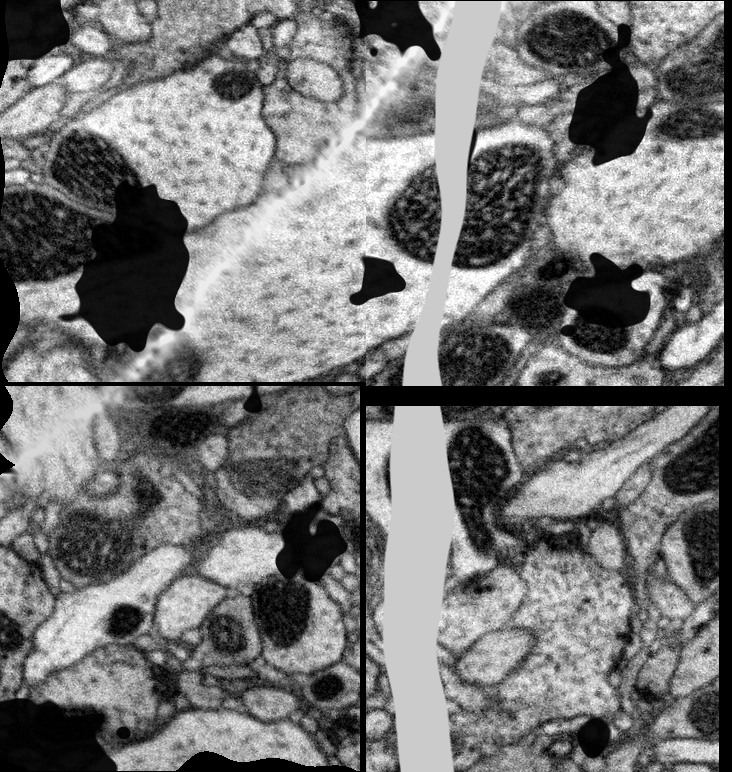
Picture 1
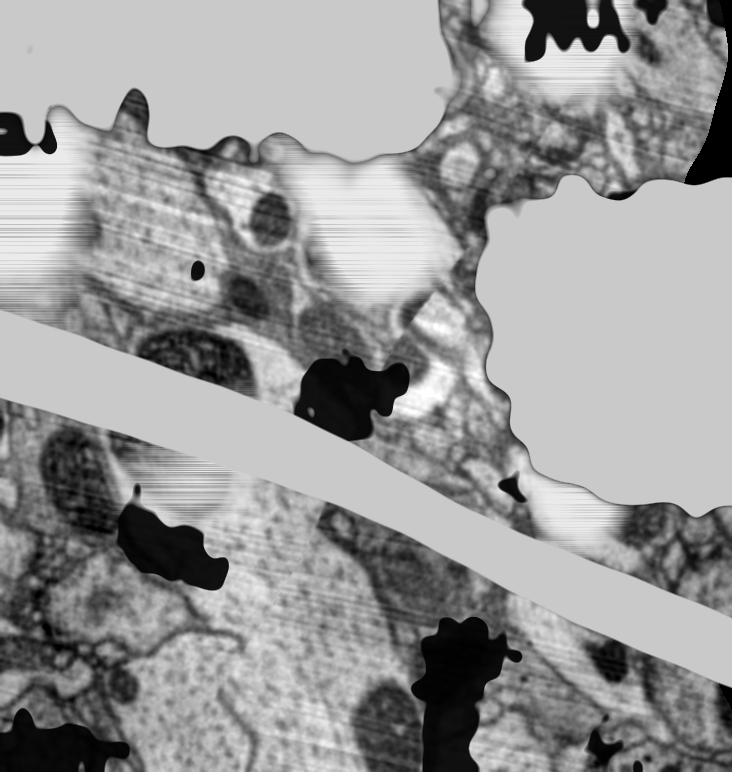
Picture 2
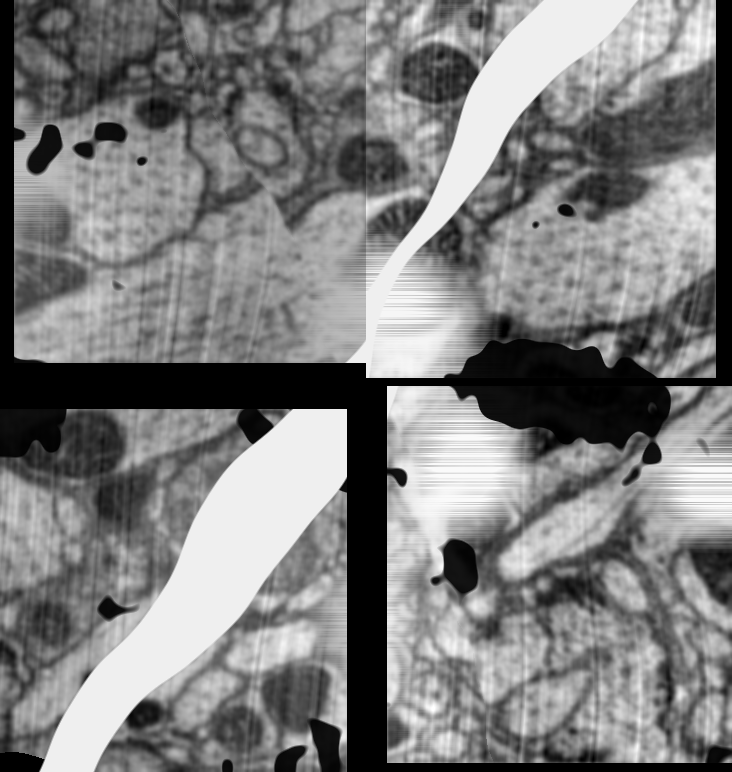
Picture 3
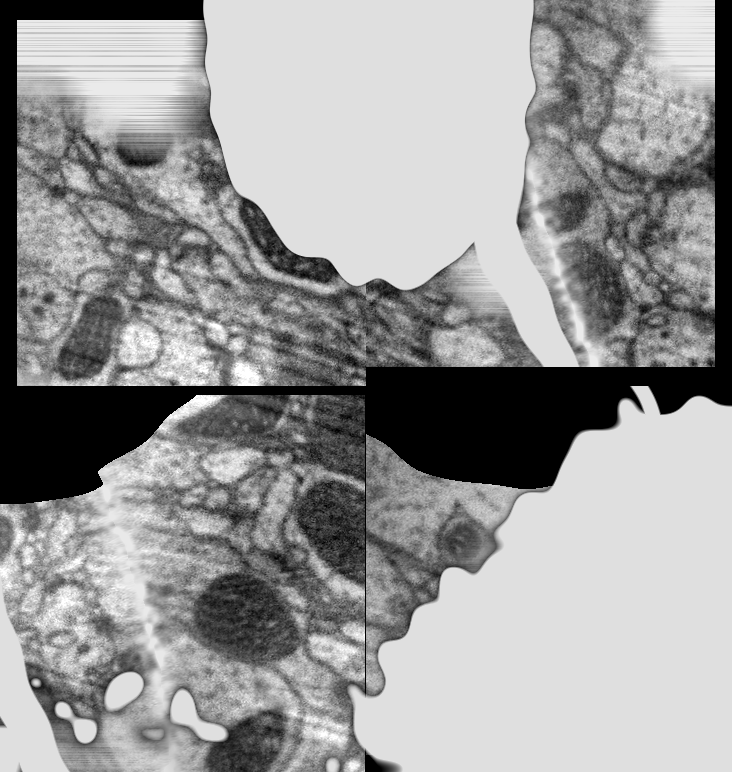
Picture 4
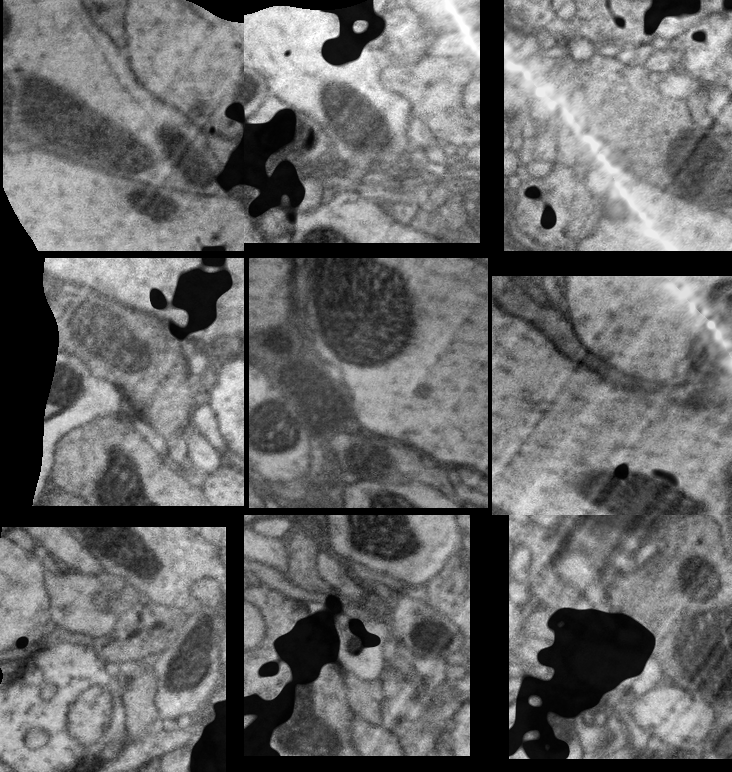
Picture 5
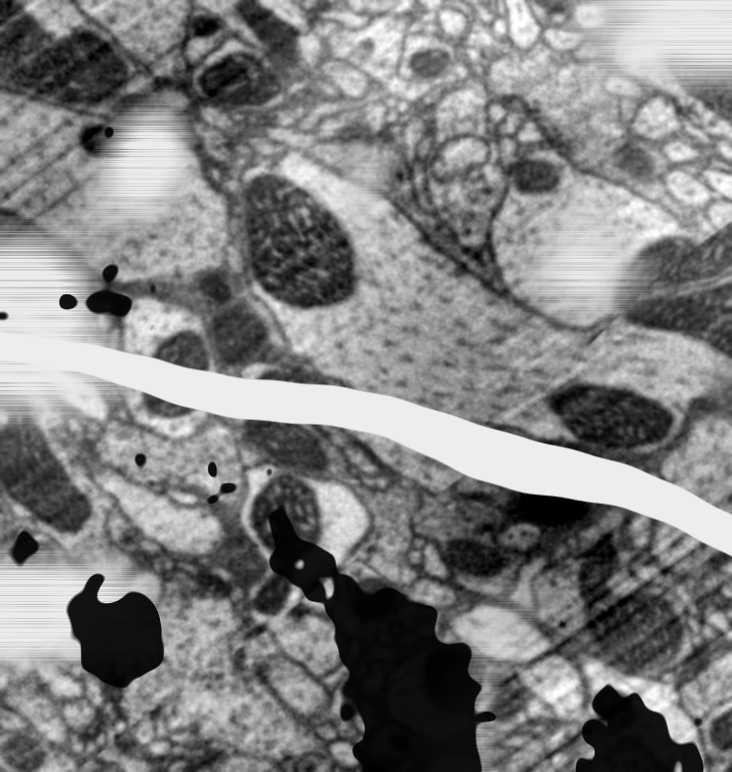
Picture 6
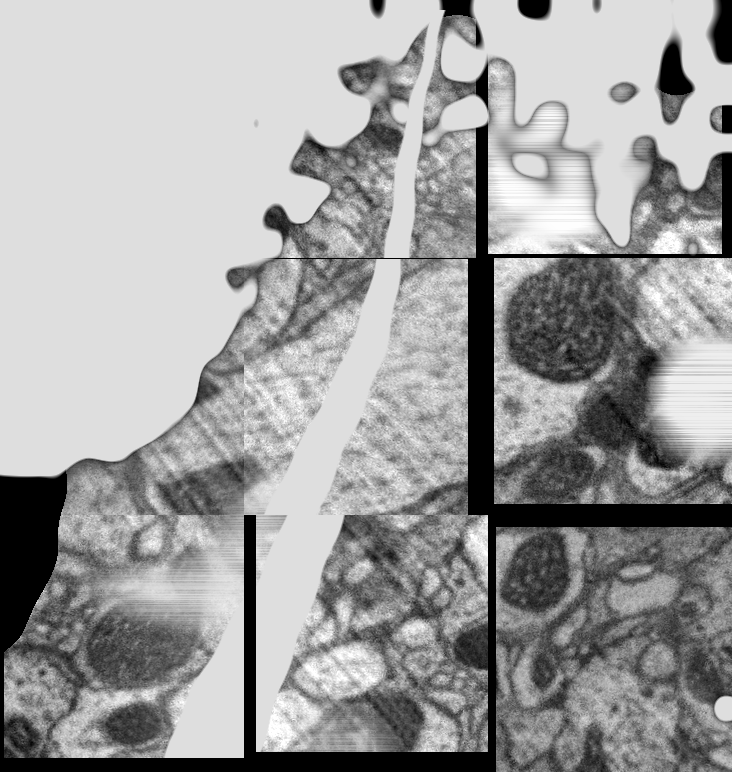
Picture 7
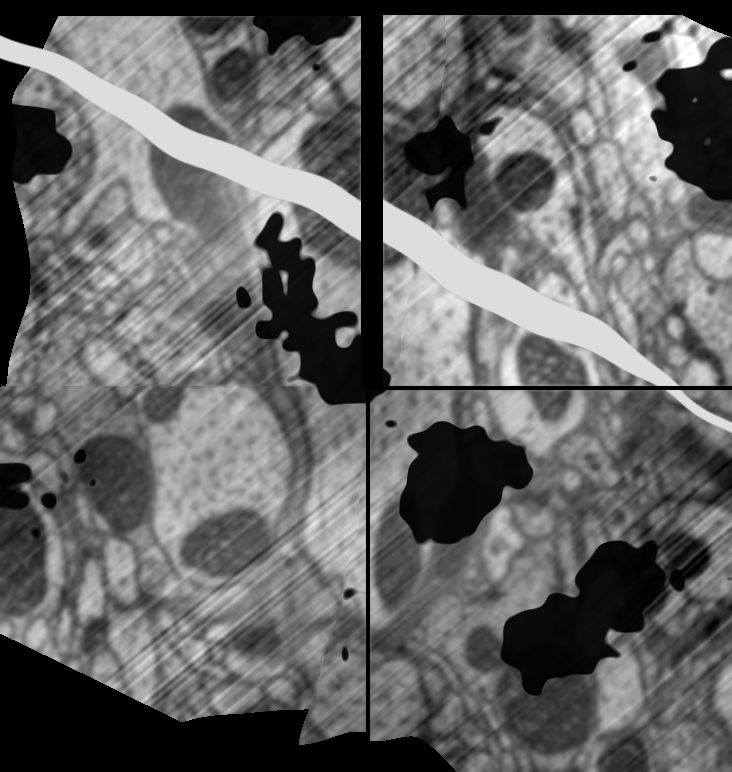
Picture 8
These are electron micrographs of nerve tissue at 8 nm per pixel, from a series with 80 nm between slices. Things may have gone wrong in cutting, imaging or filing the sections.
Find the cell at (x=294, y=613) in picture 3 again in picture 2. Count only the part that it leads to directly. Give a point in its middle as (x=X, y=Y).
(x=489, y=478)

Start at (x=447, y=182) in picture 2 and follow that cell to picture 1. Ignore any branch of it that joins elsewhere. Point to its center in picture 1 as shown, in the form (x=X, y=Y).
(x=606, y=547)

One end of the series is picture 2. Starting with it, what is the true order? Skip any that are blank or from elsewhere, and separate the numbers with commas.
2, 3, 1, 6, 7, 5, 8, 4

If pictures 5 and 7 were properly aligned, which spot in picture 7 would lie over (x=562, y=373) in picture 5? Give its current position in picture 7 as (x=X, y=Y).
(x=303, y=356)

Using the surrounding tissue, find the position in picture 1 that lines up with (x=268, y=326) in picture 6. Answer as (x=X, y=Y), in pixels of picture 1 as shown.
(x=504, y=294)

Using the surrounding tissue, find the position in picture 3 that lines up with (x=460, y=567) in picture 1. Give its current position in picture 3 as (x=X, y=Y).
(x=471, y=622)

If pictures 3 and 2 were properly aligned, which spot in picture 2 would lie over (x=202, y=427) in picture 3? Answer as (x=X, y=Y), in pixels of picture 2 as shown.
(x=353, y=591)

